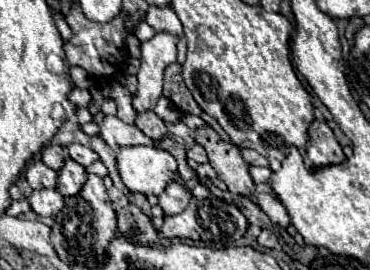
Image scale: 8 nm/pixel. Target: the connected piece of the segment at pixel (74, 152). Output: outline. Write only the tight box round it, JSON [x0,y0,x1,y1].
[67,144,99,166]

